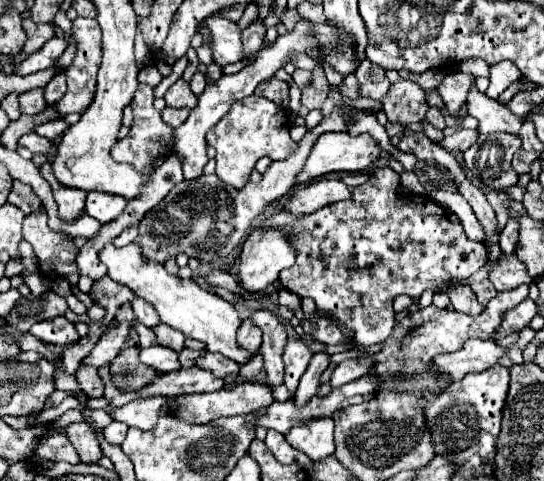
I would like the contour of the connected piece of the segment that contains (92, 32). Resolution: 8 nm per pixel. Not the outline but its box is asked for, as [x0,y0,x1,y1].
[56,16,102,116]

